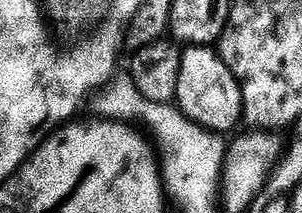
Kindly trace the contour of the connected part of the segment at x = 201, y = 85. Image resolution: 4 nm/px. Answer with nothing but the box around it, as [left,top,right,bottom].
[176,46,244,134]

